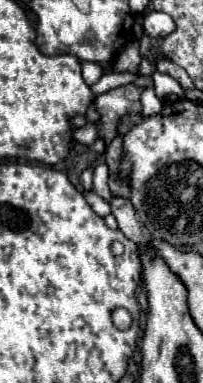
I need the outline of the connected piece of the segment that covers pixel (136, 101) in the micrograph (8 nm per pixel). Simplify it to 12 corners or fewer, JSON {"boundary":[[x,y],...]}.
{"boundary":[[128,86],[96,98],[100,138],[110,144],[122,116],[142,112],[142,88]]}

